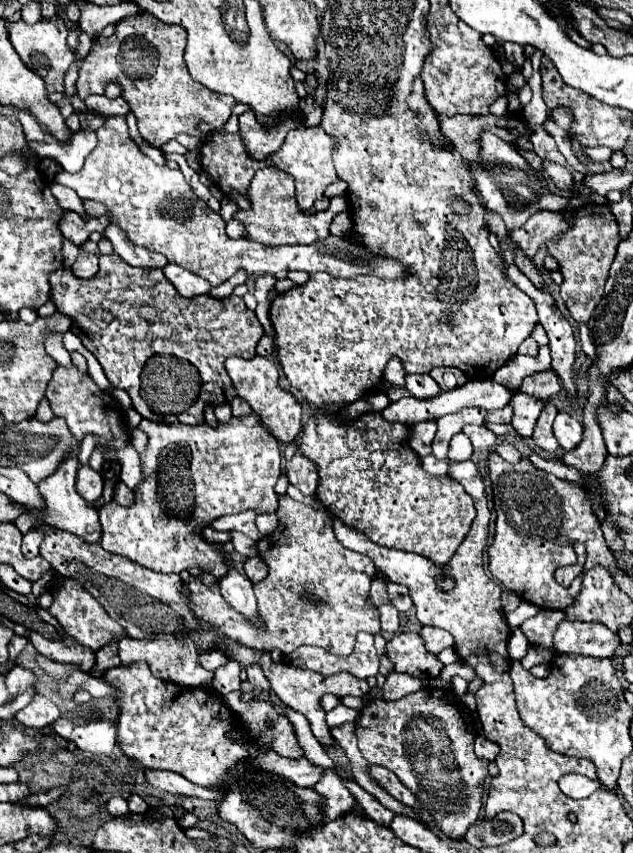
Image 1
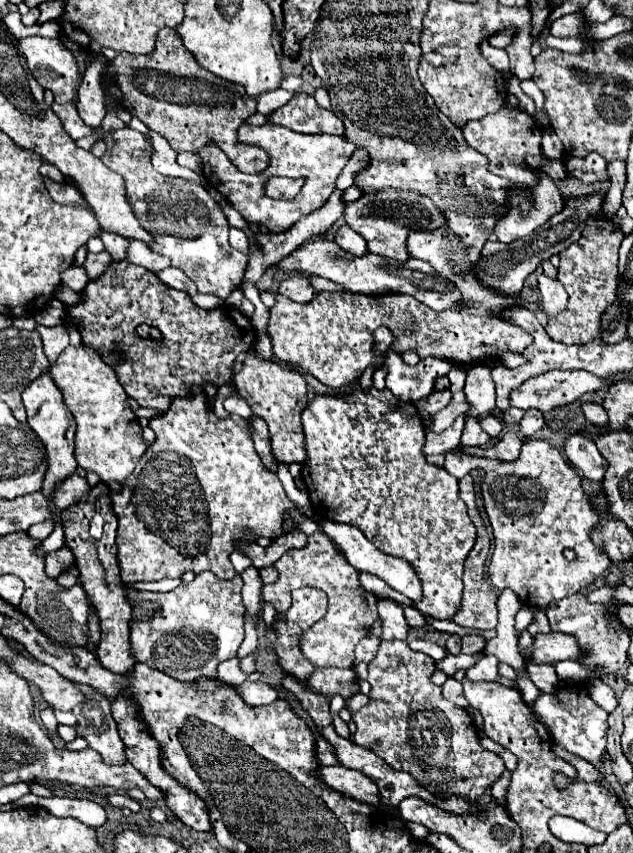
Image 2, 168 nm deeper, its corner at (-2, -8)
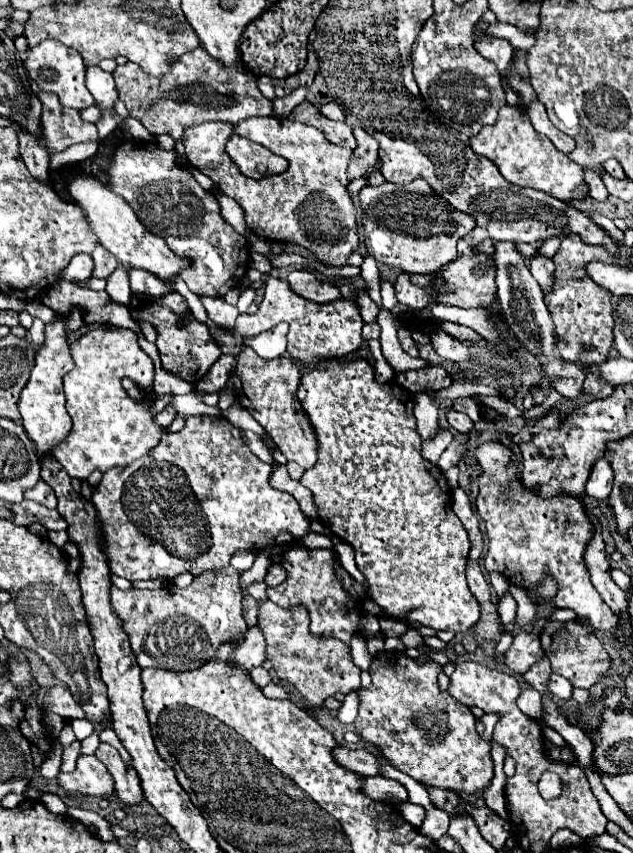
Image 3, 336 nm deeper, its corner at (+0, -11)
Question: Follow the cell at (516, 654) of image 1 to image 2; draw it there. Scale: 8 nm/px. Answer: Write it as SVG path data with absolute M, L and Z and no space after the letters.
M522 607L518 613L516 613L516 631L524 631L530 623L532 623L532 611L528 607Z

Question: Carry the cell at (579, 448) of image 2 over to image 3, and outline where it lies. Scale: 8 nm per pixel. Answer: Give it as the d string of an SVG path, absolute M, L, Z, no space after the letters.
M600 458L594 466L592 472L588 476L586 482L586 494L596 498L596 500L606 500L612 492L612 480L614 480L614 472L612 466L608 464L608 460Z

